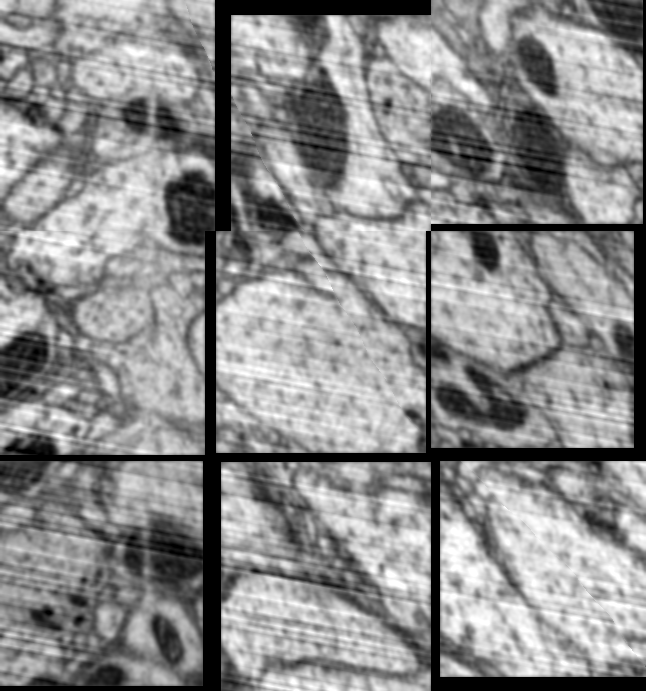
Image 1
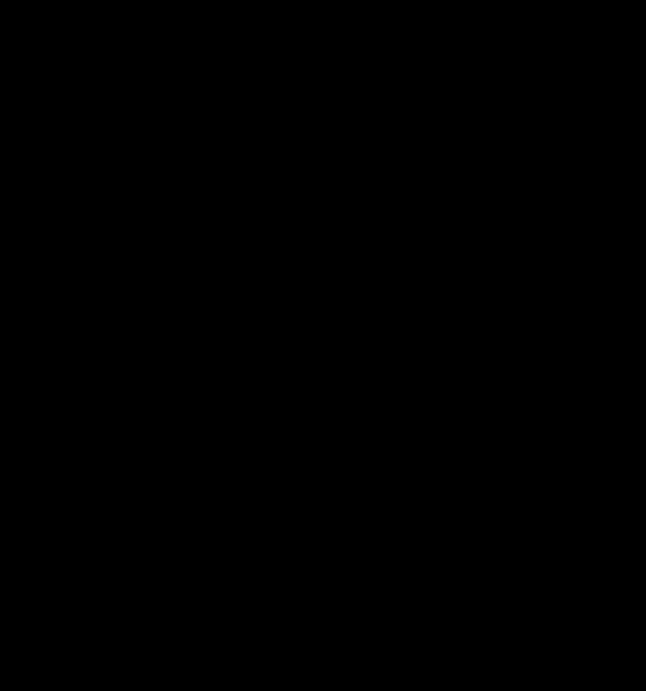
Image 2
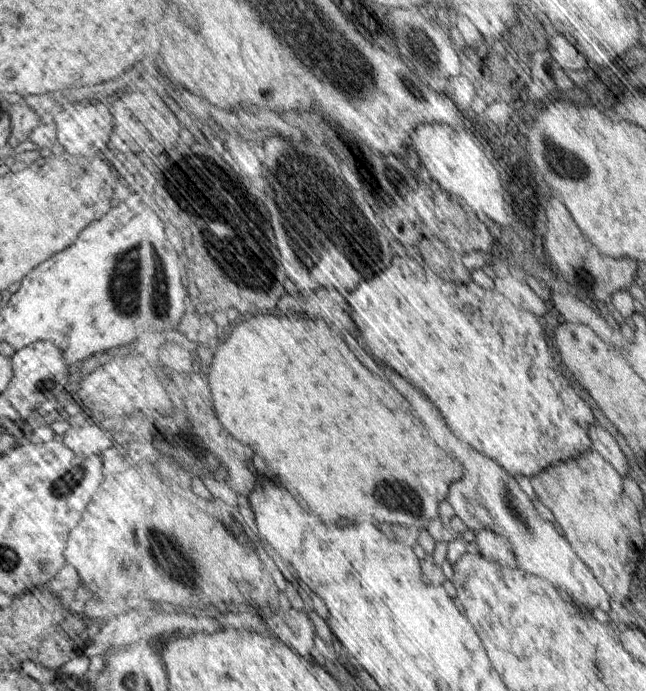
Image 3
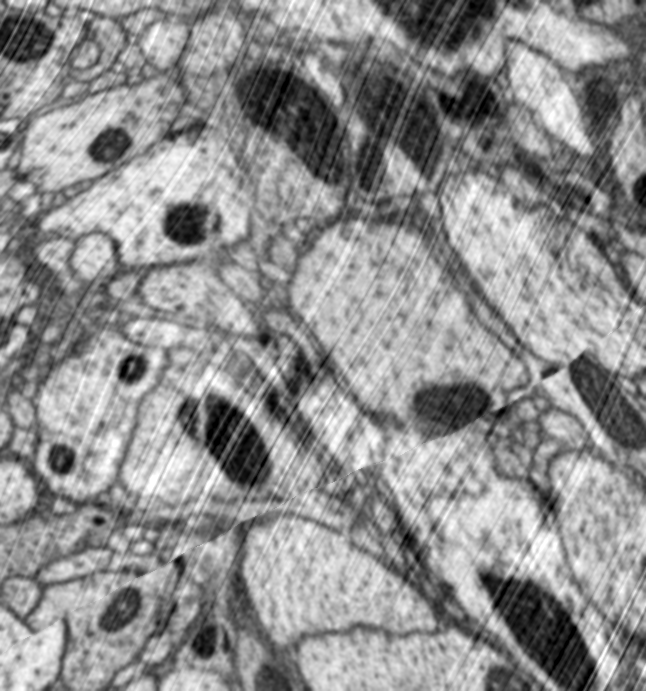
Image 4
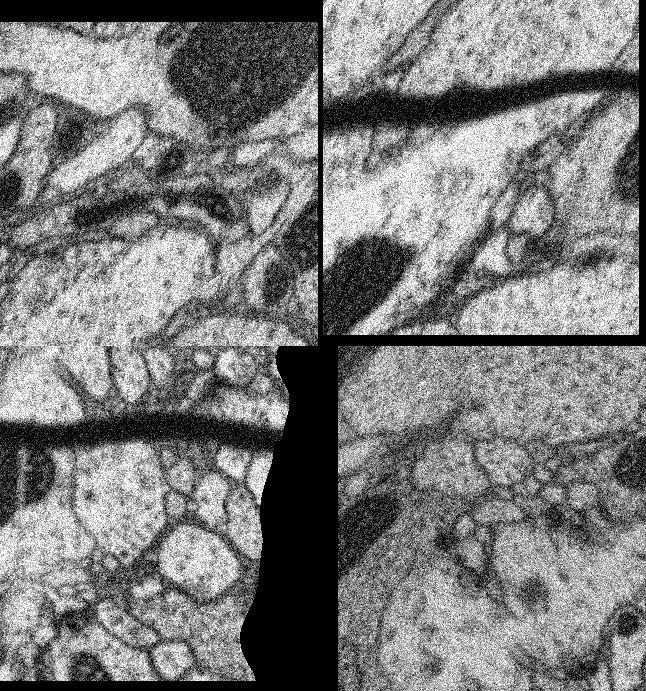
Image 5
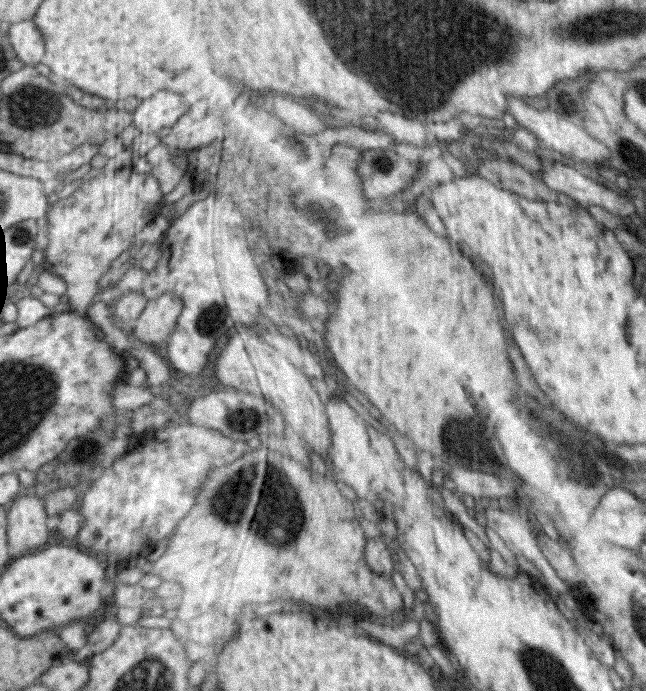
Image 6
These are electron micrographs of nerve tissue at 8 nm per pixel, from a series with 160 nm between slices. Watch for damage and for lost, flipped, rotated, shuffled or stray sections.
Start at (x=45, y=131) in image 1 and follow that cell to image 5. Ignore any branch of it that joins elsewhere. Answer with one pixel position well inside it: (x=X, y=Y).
(x=630, y=636)

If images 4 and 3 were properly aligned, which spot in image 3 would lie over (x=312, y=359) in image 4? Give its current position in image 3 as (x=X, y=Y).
(x=244, y=449)

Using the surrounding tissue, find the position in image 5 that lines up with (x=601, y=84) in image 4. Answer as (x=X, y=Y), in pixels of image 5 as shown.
(x=72, y=119)

